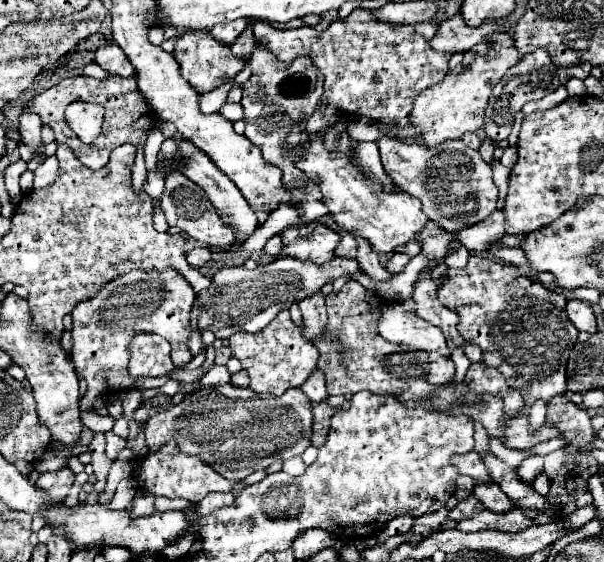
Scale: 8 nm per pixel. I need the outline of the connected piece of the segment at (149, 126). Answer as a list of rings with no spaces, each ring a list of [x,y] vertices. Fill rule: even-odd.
[[[78,75],[78,77],[66,77],[62,79],[58,85],[42,91],[40,95],[36,95],[32,101],[30,101],[30,111],[38,113],[42,117],[42,123],[48,125],[54,133],[56,133],[56,143],[66,143],[74,153],[76,157],[90,169],[100,169],[108,163],[108,157],[110,153],[124,145],[124,143],[130,143],[134,145],[136,149],[142,149],[144,143],[146,143],[146,137],[148,133],[154,129],[156,125],[156,117],[152,111],[146,111],[142,113],[142,95],[138,93],[138,87],[136,87],[136,79],[134,77],[118,77],[118,75],[108,75],[106,79],[94,79],[94,77],[84,77],[84,75]],[[72,101],[84,101],[84,103],[96,103],[96,105],[102,105],[106,115],[104,115],[104,125],[102,125],[102,133],[100,137],[90,143],[90,145],[84,145],[82,141],[78,141],[78,137],[74,135],[74,131],[66,125],[66,117],[64,117],[64,109],[72,103]]]

